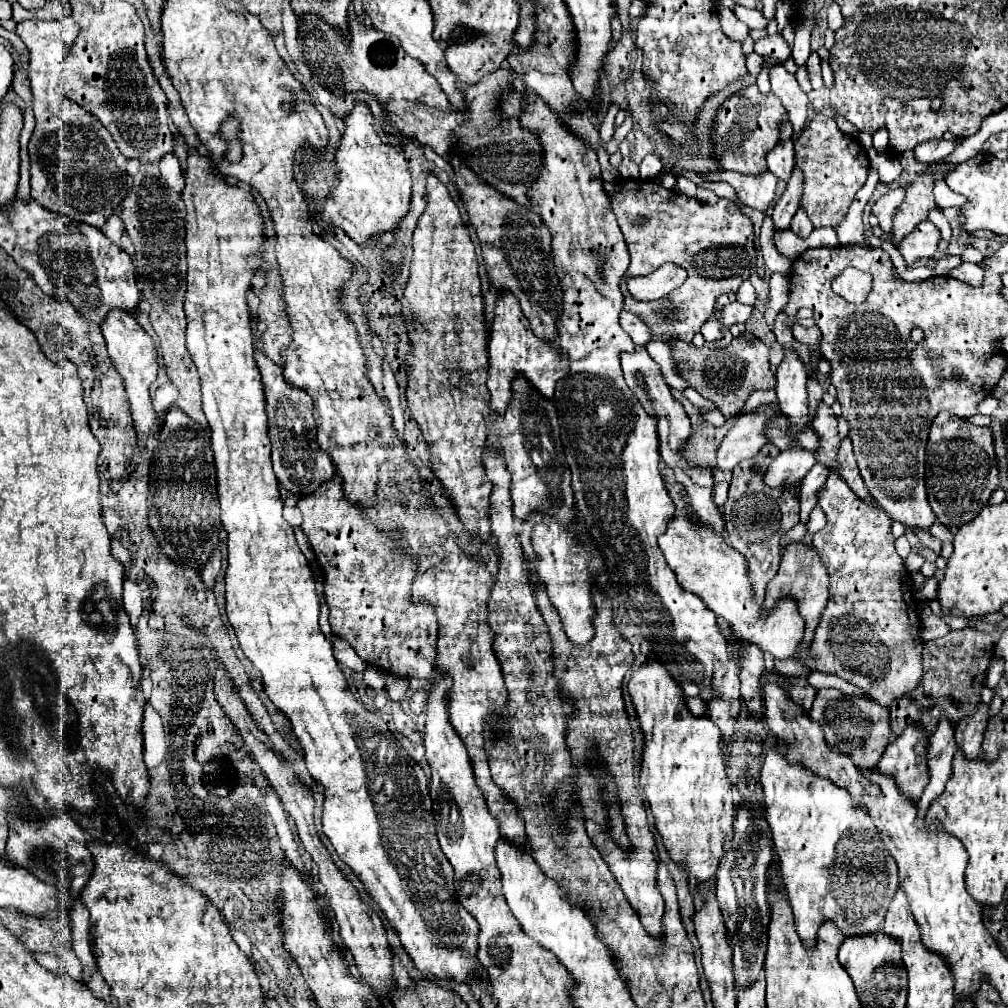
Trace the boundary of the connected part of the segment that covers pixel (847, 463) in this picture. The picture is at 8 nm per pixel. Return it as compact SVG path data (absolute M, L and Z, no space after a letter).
M849 438L841 440L841 448L839 448L839 466L841 466L841 476L843 480L851 486L851 490L859 496L859 500L863 502L873 502L871 494L867 494L867 486L863 486L863 480L861 480L861 474L859 474L859 468L857 468L857 462L855 462L855 456L853 456L853 450L851 450L851 442Z

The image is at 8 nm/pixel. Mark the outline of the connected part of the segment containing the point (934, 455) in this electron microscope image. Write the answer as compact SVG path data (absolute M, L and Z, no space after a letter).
M941 412L931 424L925 462L929 506L937 520L949 530L957 530L965 522L973 520L999 484L991 430L967 424L947 412Z

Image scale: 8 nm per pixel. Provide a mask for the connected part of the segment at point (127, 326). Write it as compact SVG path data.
M111 310L107 314L103 326L101 326L101 334L103 334L105 342L107 342L107 350L109 350L109 356L111 356L113 364L115 364L117 372L125 380L125 390L127 390L127 396L129 396L137 438L139 438L139 444L143 446L145 440L153 436L153 428L155 428L155 410L151 406L151 396L149 396L149 386L157 378L157 366L159 366L157 364L155 342L137 324L137 320L125 310Z

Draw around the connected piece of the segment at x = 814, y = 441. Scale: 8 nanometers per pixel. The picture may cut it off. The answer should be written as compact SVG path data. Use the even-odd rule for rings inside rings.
M809 428L809 430L803 430L803 432L801 432L799 442L803 444L803 448L807 448L807 450L815 452L815 448L817 448L817 444L819 444L819 438L817 438L817 436L815 436L815 432Z

